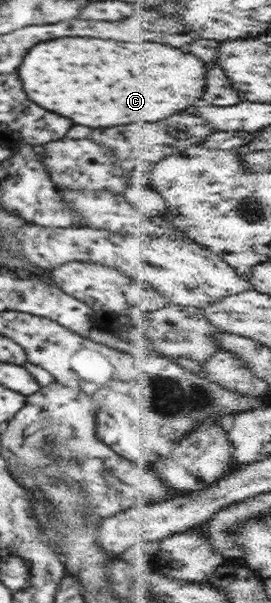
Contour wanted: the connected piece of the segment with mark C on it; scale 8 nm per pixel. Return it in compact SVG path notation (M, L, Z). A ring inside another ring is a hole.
M62 37L34 45L18 75L36 105L86 127L156 123L204 99L208 65L192 53L164 43L120 43L90 37Z

